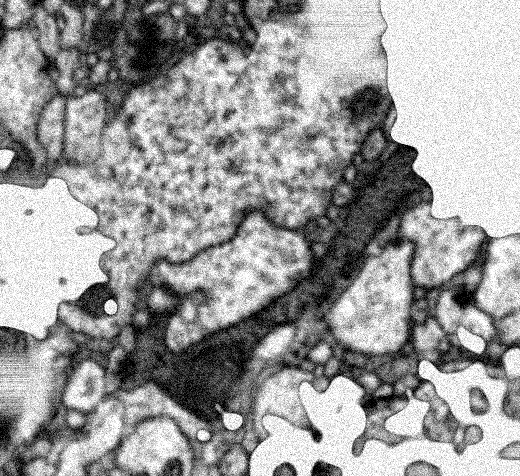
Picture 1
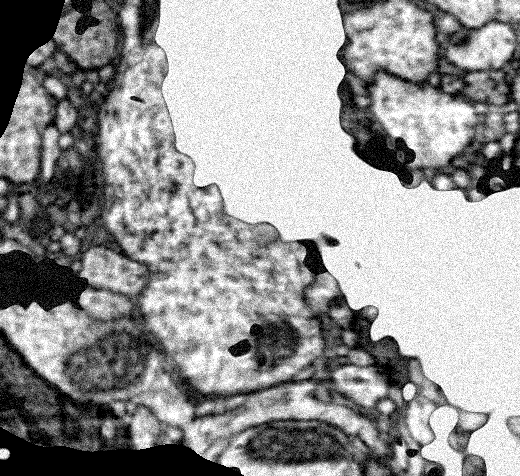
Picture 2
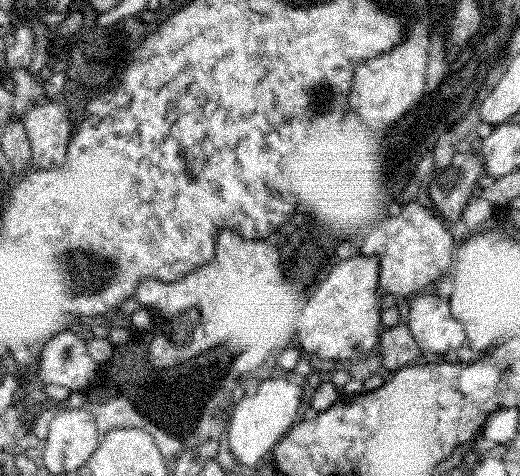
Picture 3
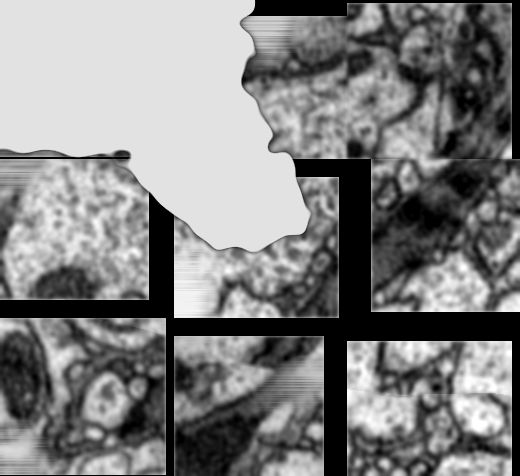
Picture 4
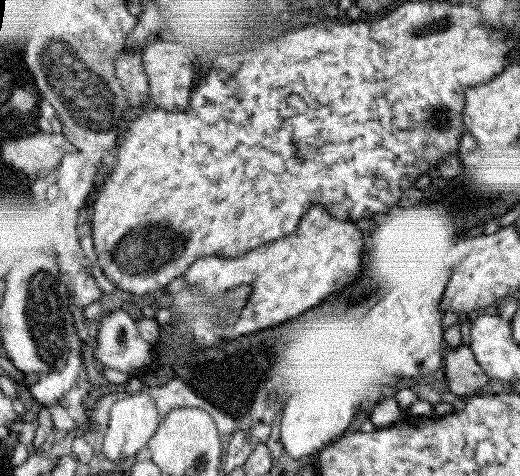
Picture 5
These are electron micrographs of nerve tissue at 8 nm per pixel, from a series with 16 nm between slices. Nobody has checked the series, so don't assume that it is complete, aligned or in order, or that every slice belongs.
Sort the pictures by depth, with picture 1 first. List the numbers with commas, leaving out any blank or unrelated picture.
1, 2, 4, 3, 5

